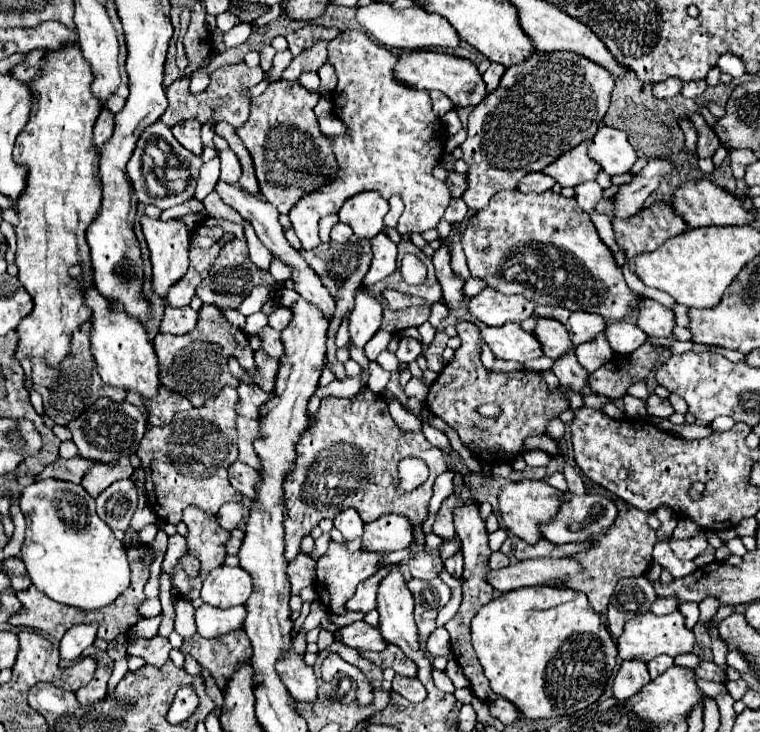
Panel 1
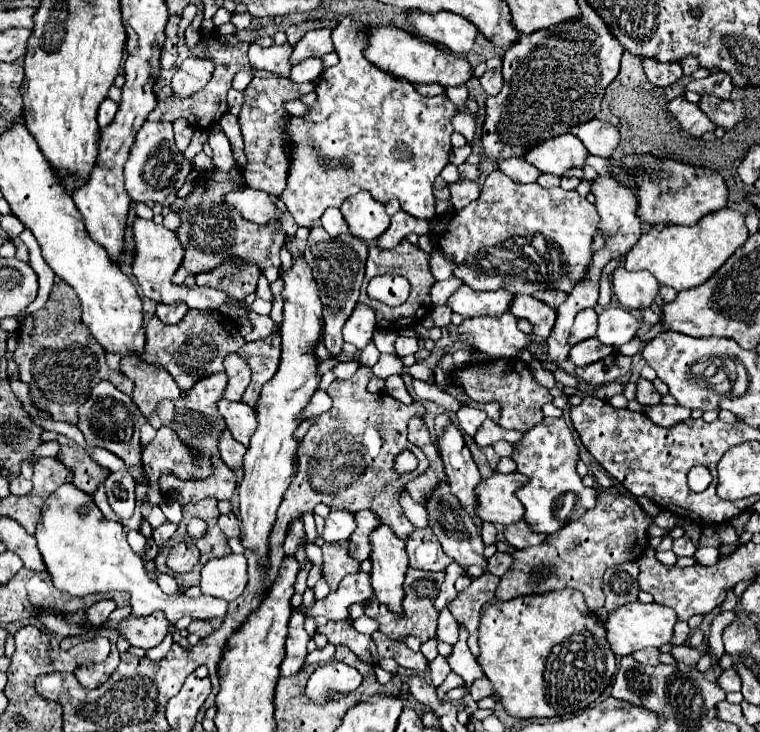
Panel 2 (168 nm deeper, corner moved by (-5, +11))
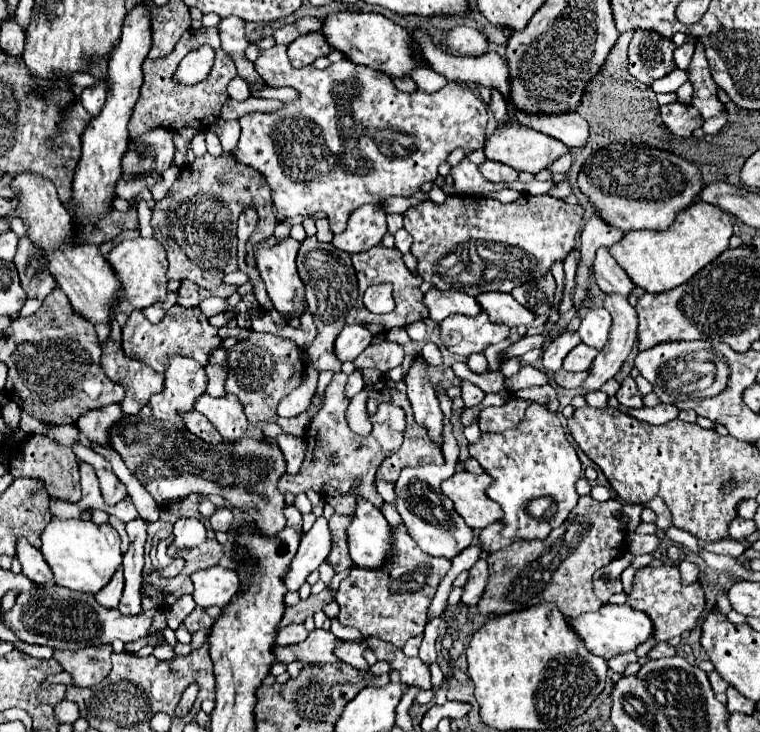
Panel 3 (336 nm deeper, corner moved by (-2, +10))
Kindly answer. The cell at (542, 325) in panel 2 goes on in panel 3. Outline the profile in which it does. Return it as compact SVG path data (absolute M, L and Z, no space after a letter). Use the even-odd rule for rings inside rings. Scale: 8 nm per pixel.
M484 293L478 297L478 301L496 323L508 327L528 327L536 321L536 315L530 309L524 309L524 305L520 305L510 293Z

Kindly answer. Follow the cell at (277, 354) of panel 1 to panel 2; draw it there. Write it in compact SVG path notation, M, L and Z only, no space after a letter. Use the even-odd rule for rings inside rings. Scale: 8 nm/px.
M135 218L133 222L133 240L135 240L135 258L133 258L133 264L131 264L131 270L133 270L133 276L137 278L143 294L155 302L161 302L161 304L175 304L175 302L183 302L187 304L189 308L199 308L199 310L219 310L221 314L229 316L229 318L243 318L247 316L253 324L253 332L244 337L246 342L252 342L261 338L267 338L271 334L277 332L279 324L275 324L269 316L259 316L251 310L245 310L245 308L237 308L237 306L229 306L227 300L229 296L221 290L213 290L213 288L201 288L201 286L193 286L193 288L187 288L187 286L175 286L171 282L171 276L175 274L175 270L179 268L181 260L183 260L183 246L181 242L177 240L175 232L167 230L165 226L161 224L155 224L151 220L143 220L143 218Z

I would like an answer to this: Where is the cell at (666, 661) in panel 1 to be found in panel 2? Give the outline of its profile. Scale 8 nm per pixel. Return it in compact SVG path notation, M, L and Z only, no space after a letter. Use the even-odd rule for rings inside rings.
M643 648L639 652L633 652L633 658L639 662L639 664L659 664L659 650L657 648Z

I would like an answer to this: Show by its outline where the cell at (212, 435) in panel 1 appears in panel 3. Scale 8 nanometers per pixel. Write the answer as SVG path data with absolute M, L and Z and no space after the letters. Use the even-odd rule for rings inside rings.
M172 357L170 369L164 373L164 377L164 391L156 399L150 399L152 417L166 419L178 429L186 429L180 417L182 413L192 411L198 397L206 393L206 369L188 357Z

